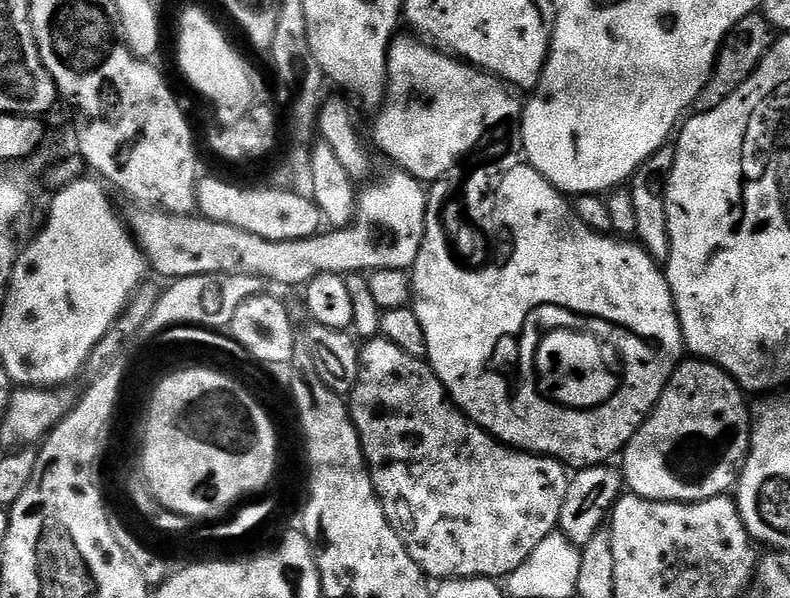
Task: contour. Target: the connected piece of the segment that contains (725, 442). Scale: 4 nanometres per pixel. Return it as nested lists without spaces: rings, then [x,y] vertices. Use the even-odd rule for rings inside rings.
[[[688,358],[677,364],[674,374],[668,379],[668,385],[662,390],[658,402],[644,418],[644,425],[634,434],[634,438],[626,445],[622,453],[622,475],[627,491],[634,496],[641,496],[647,500],[709,500],[715,496],[723,496],[735,489],[739,478],[740,469],[744,466],[744,460],[748,456],[748,443],[752,441],[752,426],[750,423],[750,404],[746,401],[745,393],[739,384],[724,372],[718,365],[709,364],[707,360]]]

